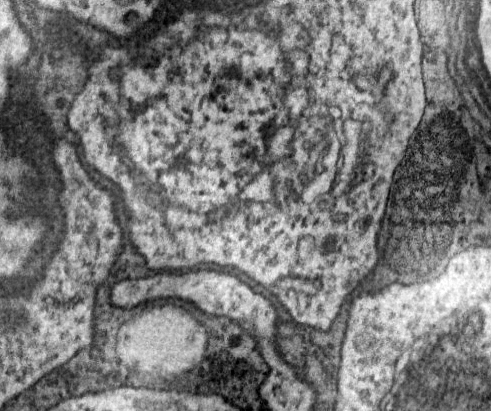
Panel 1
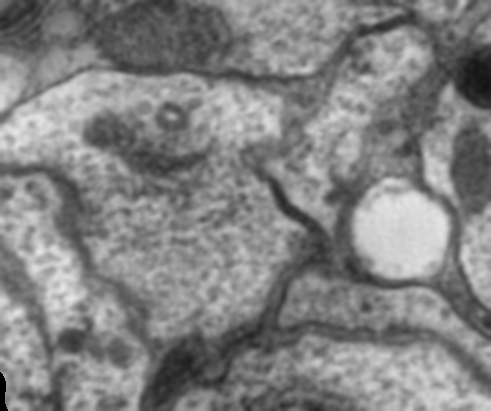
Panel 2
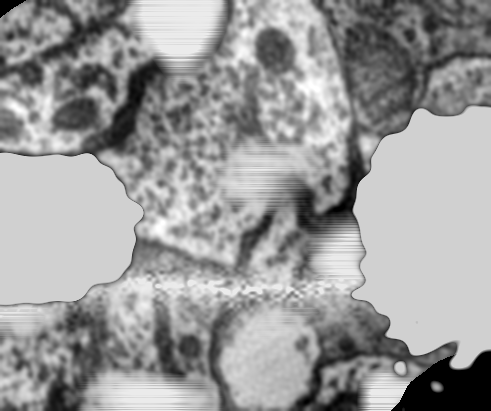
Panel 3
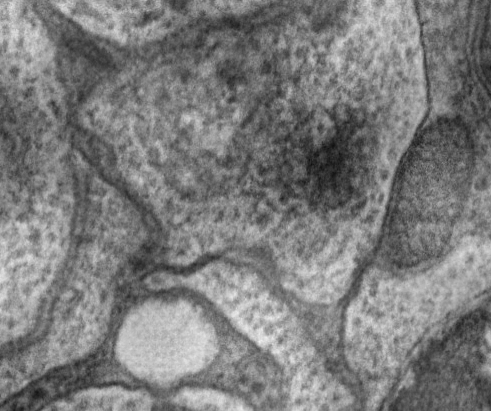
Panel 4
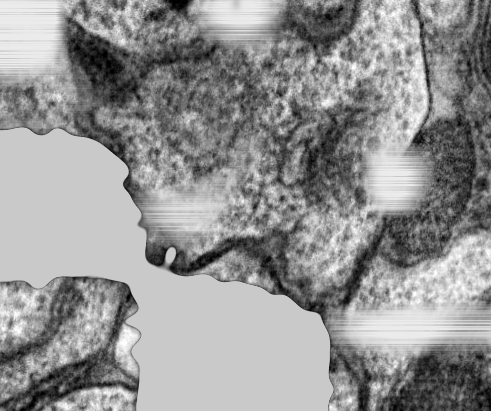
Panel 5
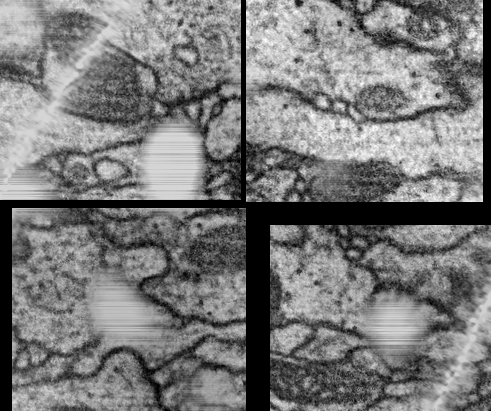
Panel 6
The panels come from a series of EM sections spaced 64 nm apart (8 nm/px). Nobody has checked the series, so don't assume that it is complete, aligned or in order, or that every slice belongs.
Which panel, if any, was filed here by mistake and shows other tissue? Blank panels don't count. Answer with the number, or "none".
6

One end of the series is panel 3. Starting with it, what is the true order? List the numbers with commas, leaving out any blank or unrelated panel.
3, 2, 5, 4, 1

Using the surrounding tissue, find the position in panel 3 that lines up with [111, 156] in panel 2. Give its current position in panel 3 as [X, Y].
[252, 64]

